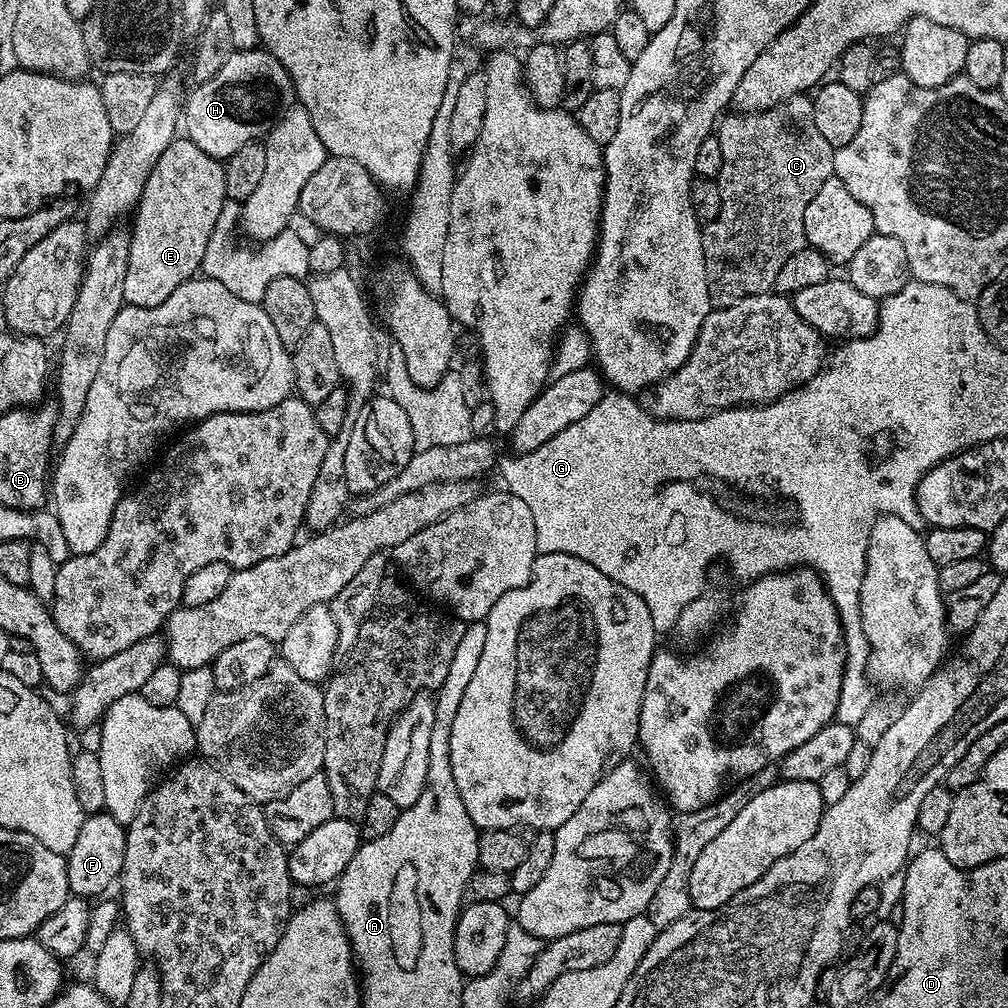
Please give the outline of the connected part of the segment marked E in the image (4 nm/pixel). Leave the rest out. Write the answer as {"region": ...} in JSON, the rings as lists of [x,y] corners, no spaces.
{"region":[[[177,138],[162,150],[162,158],[154,162],[154,170],[150,170],[150,178],[146,178],[146,186],[142,190],[142,198],[136,203],[134,217],[136,221],[130,227],[130,262],[126,266],[126,282],[124,283],[125,305],[133,304],[143,308],[153,308],[182,282],[193,279],[201,271],[206,244],[210,240],[210,232],[214,228],[222,204],[228,198],[226,194],[226,178],[224,166],[210,154],[205,154],[199,146],[194,146],[187,138]]]}

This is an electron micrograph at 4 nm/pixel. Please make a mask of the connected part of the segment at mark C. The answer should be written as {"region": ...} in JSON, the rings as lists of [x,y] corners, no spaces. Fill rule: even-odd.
{"region":[[[811,95],[791,96],[786,98],[786,102],[778,102],[778,106],[770,106],[761,112],[736,110],[733,113],[733,116],[725,115],[719,121],[714,132],[722,146],[722,170],[718,177],[720,193],[722,194],[722,210],[718,210],[718,218],[714,218],[710,223],[703,225],[700,234],[704,261],[706,262],[706,286],[710,290],[710,302],[713,308],[724,308],[742,298],[750,298],[763,292],[773,291],[774,278],[778,278],[778,270],[782,270],[782,265],[793,254],[798,254],[798,250],[806,247],[806,226],[804,223],[806,222],[806,206],[810,202],[810,198],[814,198],[814,194],[818,194],[818,190],[822,190],[822,186],[827,180],[833,179],[834,149],[830,146],[830,142],[826,142],[826,138],[822,138],[818,126],[814,126],[814,106]]]}

